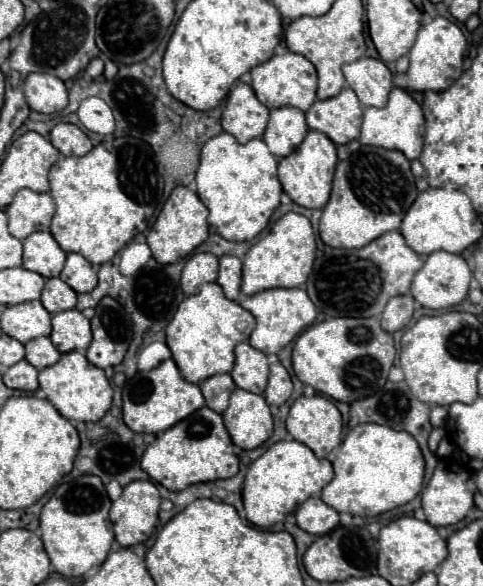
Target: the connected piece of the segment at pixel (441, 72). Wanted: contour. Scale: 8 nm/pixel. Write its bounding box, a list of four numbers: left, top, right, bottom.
[393,17,467,91]

